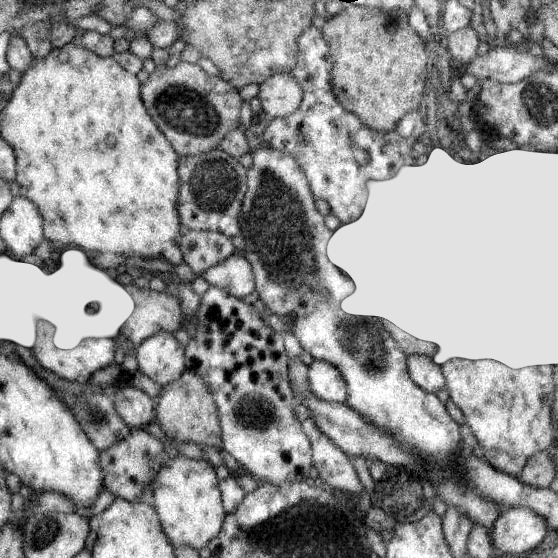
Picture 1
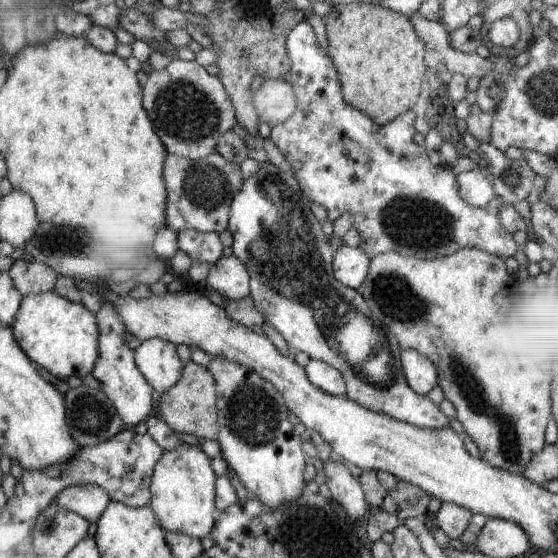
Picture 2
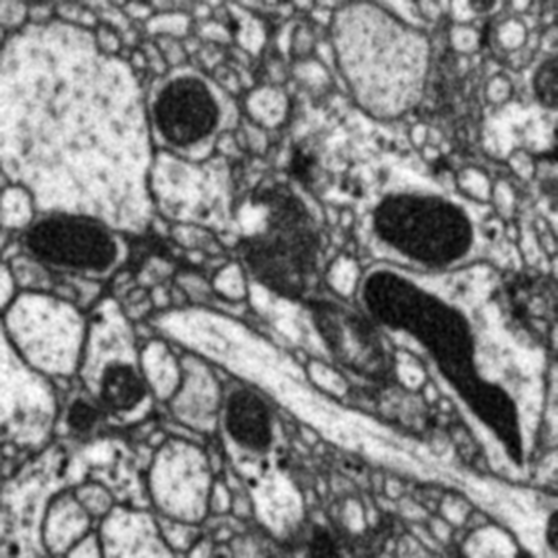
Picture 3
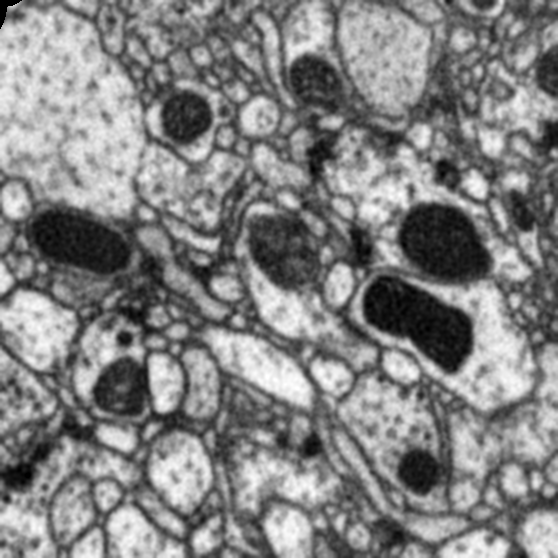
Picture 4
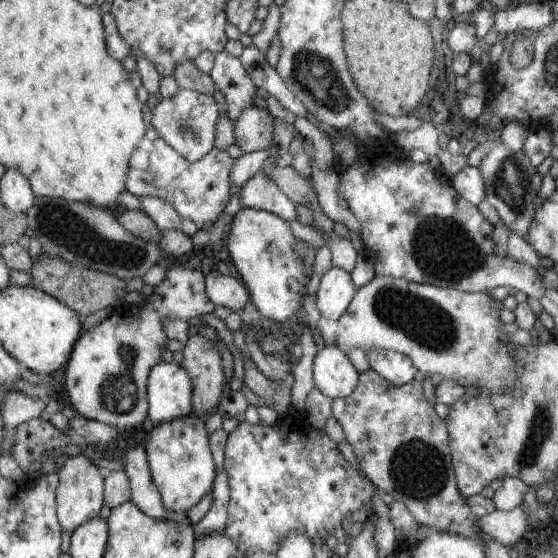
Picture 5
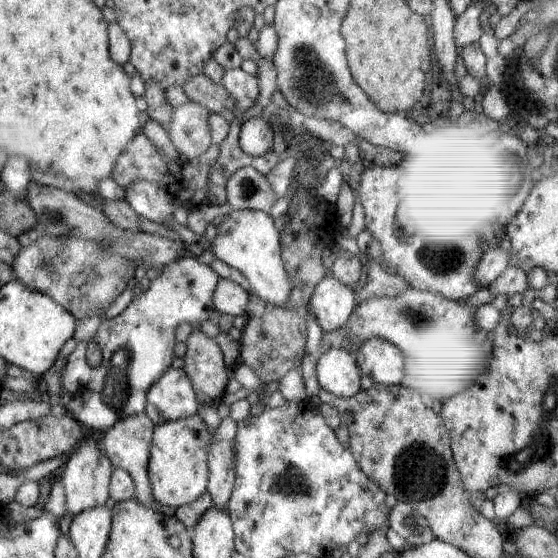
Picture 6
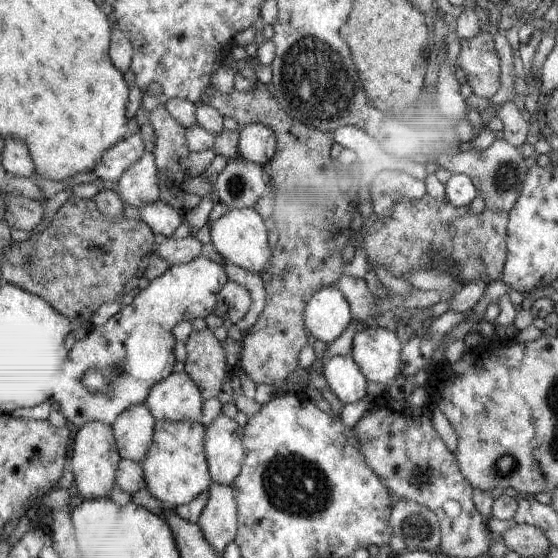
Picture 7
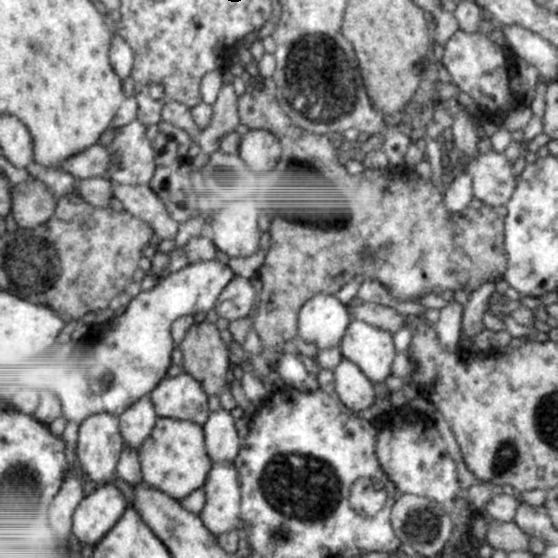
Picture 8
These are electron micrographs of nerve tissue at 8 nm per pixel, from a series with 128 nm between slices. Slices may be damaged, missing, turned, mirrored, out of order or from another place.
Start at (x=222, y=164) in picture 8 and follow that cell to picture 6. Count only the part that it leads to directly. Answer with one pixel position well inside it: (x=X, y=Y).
(x=247, y=189)

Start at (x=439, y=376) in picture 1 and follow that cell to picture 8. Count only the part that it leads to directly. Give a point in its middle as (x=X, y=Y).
(x=372, y=350)

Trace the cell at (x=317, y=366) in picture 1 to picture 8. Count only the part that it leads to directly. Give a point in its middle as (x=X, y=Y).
(x=352, y=387)

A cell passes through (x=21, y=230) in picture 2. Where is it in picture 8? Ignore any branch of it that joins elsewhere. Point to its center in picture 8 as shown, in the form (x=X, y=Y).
(x=13, y=139)

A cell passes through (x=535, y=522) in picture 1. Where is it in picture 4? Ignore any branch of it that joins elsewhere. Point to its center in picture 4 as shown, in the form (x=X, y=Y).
(x=480, y=549)

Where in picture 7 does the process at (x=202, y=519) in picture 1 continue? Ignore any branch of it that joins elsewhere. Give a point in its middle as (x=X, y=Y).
(x=175, y=471)

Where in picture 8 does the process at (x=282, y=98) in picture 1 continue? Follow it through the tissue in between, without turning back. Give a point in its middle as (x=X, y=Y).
(x=260, y=151)

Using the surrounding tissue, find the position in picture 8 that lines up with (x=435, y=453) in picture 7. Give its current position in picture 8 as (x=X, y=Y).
(x=435, y=453)

